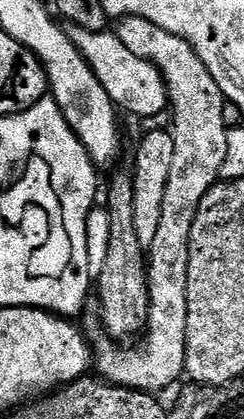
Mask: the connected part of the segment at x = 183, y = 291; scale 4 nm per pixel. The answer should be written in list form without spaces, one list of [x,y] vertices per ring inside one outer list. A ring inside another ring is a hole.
[[[123,17],[117,25],[116,32],[124,47],[128,47],[132,55],[150,61],[162,72],[168,109],[172,114],[176,152],[168,175],[168,187],[164,187],[160,227],[148,246],[146,278],[150,284],[150,321],[144,330],[146,342],[142,349],[122,349],[126,347],[119,347],[114,338],[104,332],[97,316],[88,318],[84,329],[92,342],[92,361],[97,376],[114,385],[157,394],[158,389],[168,388],[186,372],[188,243],[192,223],[196,223],[196,211],[200,211],[200,199],[204,199],[221,178],[221,167],[228,150],[228,127],[224,123],[226,98],[216,79],[208,75],[208,67],[204,67],[200,55],[196,55],[187,41],[172,35],[172,31],[164,31],[164,27],[156,27],[156,23],[143,17]]]

